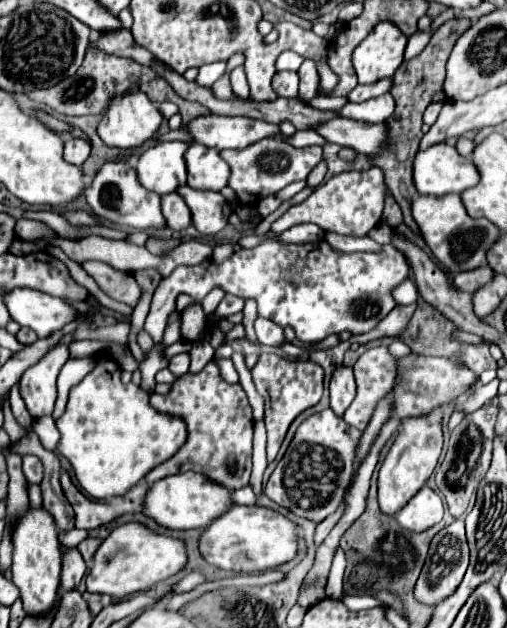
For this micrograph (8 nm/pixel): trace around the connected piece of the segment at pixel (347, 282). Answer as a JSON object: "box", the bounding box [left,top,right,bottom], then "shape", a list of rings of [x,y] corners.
{"box":[145,239,409,343],"shape":[[[265,239],[253,249],[239,249],[223,263],[207,259],[193,267],[179,267],[177,273],[165,277],[161,287],[157,287],[151,303],[151,311],[145,321],[145,331],[153,337],[155,343],[161,341],[167,326],[167,317],[175,311],[175,301],[181,293],[191,295],[197,303],[215,287],[225,293],[237,295],[241,299],[255,299],[259,307],[259,317],[271,319],[279,327],[293,327],[295,337],[303,343],[317,343],[325,337],[341,331],[351,331],[353,335],[371,331],[393,307],[395,301],[391,291],[403,279],[407,279],[409,265],[405,257],[395,249],[385,245],[381,253],[339,253],[325,239],[311,243],[283,243],[279,239]]]}

